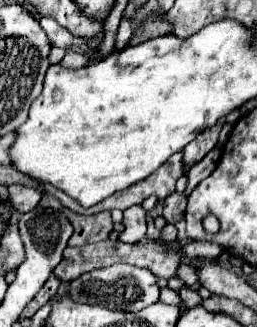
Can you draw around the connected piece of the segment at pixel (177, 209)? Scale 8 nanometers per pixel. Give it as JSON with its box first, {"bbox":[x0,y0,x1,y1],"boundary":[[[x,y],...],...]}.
{"bbox":[162,192,186,224],"boundary":[[[174,192],[174,194],[170,194],[170,196],[164,200],[162,216],[166,218],[166,222],[176,224],[178,220],[184,218],[184,210],[186,210],[186,196]]]}

